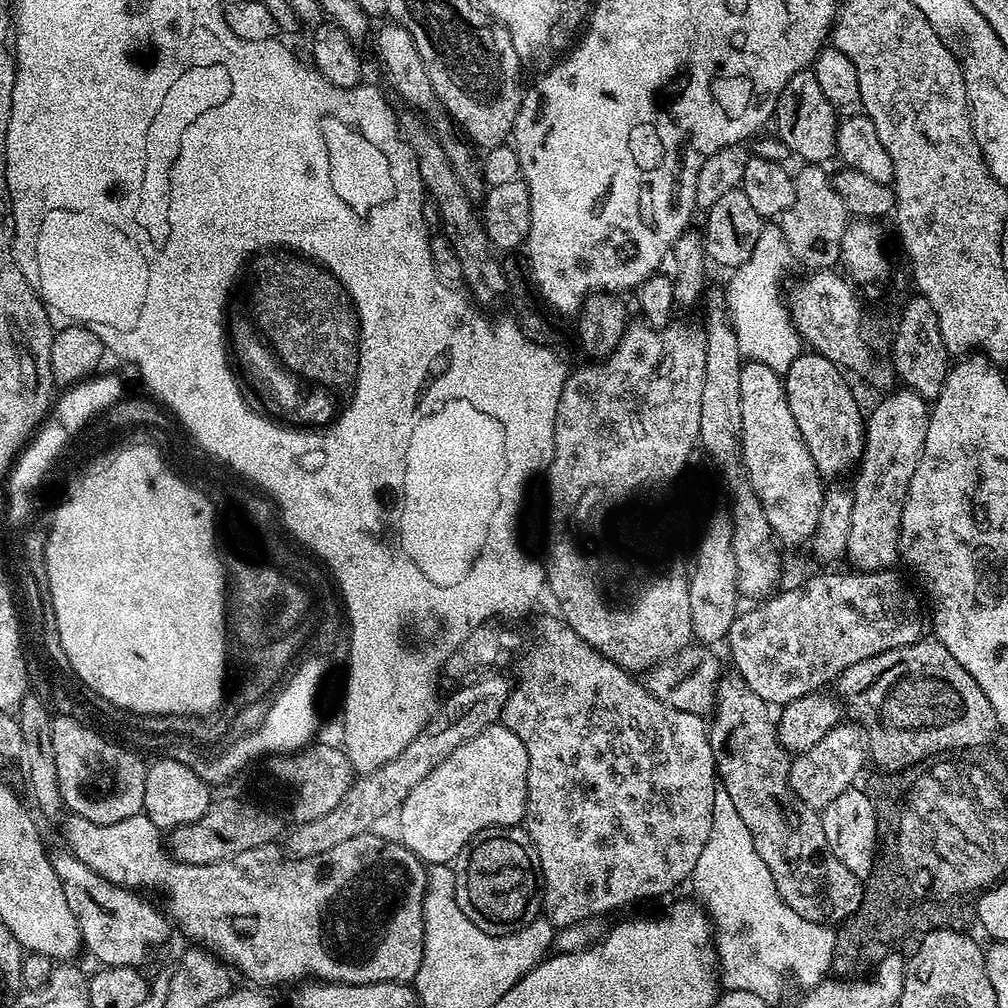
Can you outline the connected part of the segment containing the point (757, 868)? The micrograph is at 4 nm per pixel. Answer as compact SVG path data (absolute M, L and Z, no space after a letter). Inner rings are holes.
M717 787L710 838L706 842L706 850L702 850L702 858L698 858L698 866L690 874L690 884L696 887L696 892L700 895L699 903L712 921L715 935L720 935L718 968L722 973L723 987L733 992L746 990L746 994L758 994L762 1002L776 1006L784 996L784 987L792 984L790 964L784 964L784 942L772 942L772 898L766 898L764 864L757 859L757 855L750 830L742 822L733 799L724 788Z

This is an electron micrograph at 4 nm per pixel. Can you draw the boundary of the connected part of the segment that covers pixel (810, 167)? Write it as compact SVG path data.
M816 162L805 163L803 167L794 176L794 203L779 217L778 223L793 261L801 260L808 270L831 269L841 259L843 235L850 223L850 213L846 202L842 202L838 194L833 177L830 172L828 176L824 169L827 167Z

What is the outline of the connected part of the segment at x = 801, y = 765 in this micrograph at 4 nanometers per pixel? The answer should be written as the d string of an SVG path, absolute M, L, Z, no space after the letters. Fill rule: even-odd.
M846 722L835 726L829 734L827 746L828 752L822 744L818 744L808 752L797 755L791 761L789 770L789 787L793 794L817 810L822 810L840 794L855 787L870 758L868 732L860 724Z

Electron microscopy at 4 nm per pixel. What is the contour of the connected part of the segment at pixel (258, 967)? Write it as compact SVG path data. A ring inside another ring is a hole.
M69 815L64 824L64 836L68 839L67 847L73 856L77 856L83 864L90 866L94 874L106 878L112 884L133 890L144 890L149 888L152 892L168 892L168 908L166 912L174 921L175 927L180 928L193 940L193 945L207 950L211 955L221 959L225 964L231 966L237 973L241 972L248 980L253 980L253 985L263 986L272 990L275 984L292 984L295 980L299 982L315 978L320 982L329 984L408 984L415 981L418 970L422 966L422 954L424 953L424 891L428 885L428 873L424 861L420 860L403 843L384 844L373 852L364 852L356 856L356 844L347 843L342 850L331 853L330 859L319 856L306 857L304 859L288 858L285 864L276 864L269 872L239 872L236 864L229 862L214 865L192 865L184 864L176 860L165 841L160 841L161 829L154 826L154 822L147 817L133 817L131 820L123 820L110 826L102 826L90 822L81 816Z

